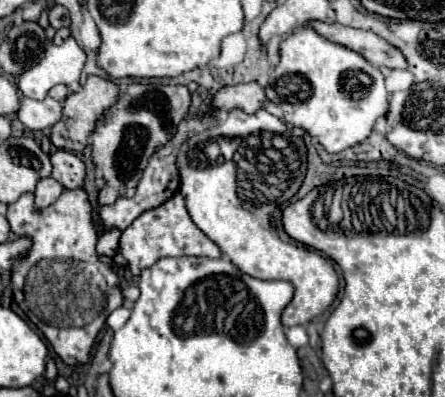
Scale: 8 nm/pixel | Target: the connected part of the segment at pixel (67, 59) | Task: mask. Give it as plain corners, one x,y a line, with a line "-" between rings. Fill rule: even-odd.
70,36
60,46
50,44
46,48
42,62
28,68
20,76
18,88
28,98
44,100
50,88
56,84
78,86
84,62
86,62
86,52

